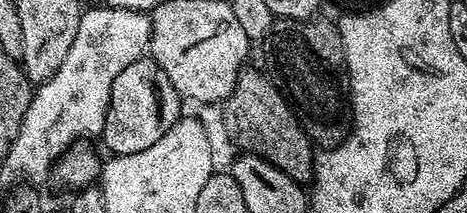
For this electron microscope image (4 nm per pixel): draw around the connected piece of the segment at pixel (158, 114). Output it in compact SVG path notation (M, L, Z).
M151 57L133 60L127 65L111 87L110 105L106 111L106 121L100 133L100 142L105 142L109 153L125 155L148 149L183 115L181 95L167 81L167 73Z

